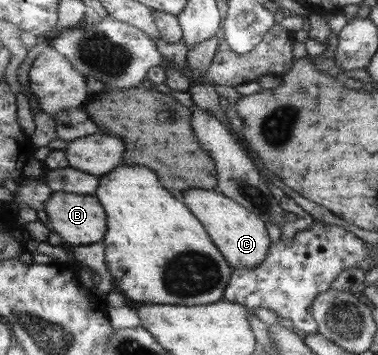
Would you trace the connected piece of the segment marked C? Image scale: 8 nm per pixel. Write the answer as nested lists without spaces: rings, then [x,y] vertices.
[[[193,188],[193,190],[187,190],[183,194],[178,193],[178,196],[185,205],[189,206],[189,210],[193,211],[193,214],[199,218],[213,243],[221,249],[228,263],[234,269],[255,268],[267,258],[273,240],[269,238],[265,222],[261,220],[262,216],[216,190]]]

